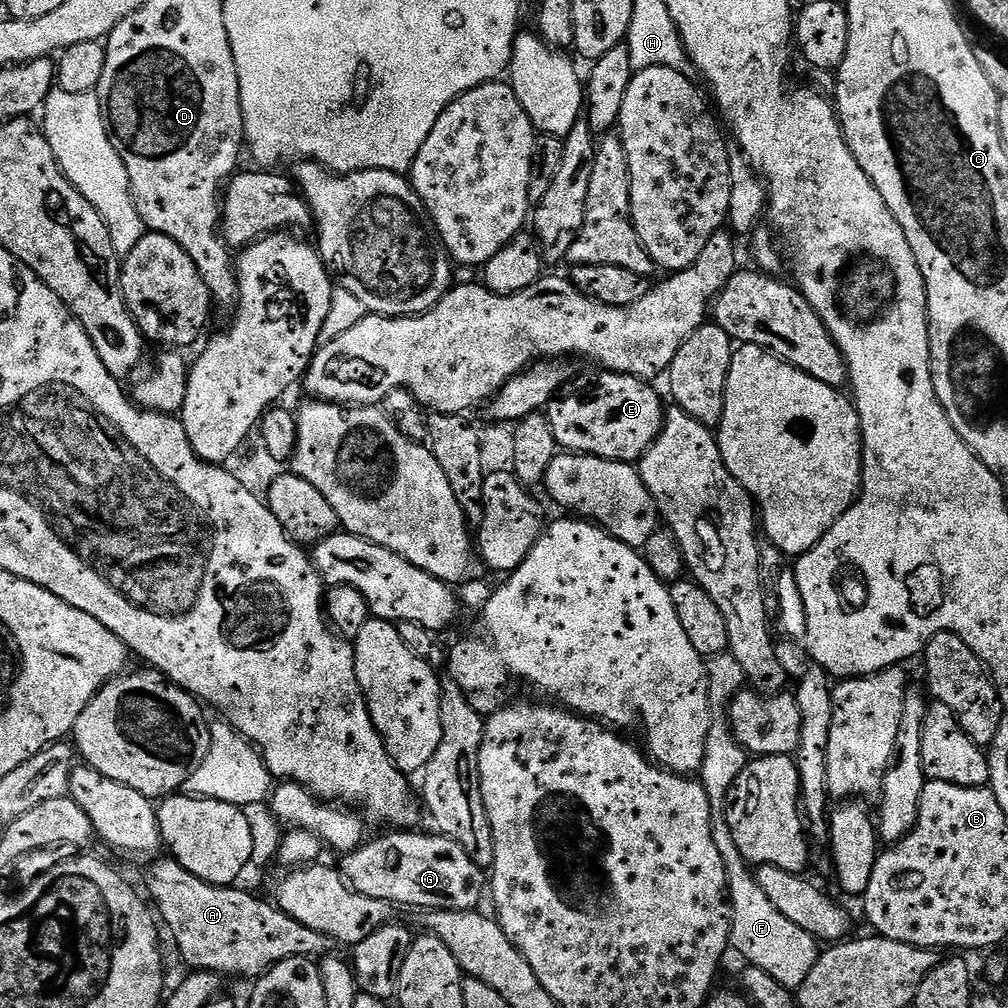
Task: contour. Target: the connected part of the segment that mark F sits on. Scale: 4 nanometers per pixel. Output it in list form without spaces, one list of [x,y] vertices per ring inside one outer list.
[[[716,718],[712,721],[712,729],[706,740],[706,754],[698,773],[698,779],[703,784],[710,798],[712,807],[712,833],[714,846],[718,846],[718,854],[722,854],[722,862],[728,875],[728,899],[732,905],[732,938],[731,947],[751,967],[766,970],[774,982],[778,982],[789,990],[799,990],[806,974],[814,970],[816,960],[822,948],[816,937],[812,936],[802,926],[794,926],[790,918],[784,917],[774,902],[766,898],[762,886],[758,886],[753,869],[747,860],[740,856],[738,846],[734,846],[734,834],[730,834],[730,822],[726,822],[724,807],[728,804],[730,786],[742,774],[750,759],[749,753],[736,739],[727,719]]]

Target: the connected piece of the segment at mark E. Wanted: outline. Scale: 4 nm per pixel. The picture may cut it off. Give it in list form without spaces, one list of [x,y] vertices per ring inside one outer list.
[[[605,371],[604,377],[585,396],[557,395],[549,400],[546,415],[550,430],[554,430],[557,445],[566,452],[582,452],[586,456],[597,456],[607,460],[639,461],[645,450],[656,441],[664,425],[666,404],[660,401],[658,393],[647,380],[627,376],[621,372]]]

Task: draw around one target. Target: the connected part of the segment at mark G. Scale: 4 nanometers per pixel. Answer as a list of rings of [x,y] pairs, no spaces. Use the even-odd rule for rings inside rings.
[[[392,830],[389,831],[389,836],[380,836],[377,840],[369,839],[367,842],[360,845],[360,847],[353,850],[353,852],[343,853],[342,862],[339,861],[338,867],[341,876],[351,884],[356,892],[366,894],[366,898],[374,898],[375,900],[384,900],[386,903],[399,906],[399,904],[409,904],[412,908],[420,908],[419,910],[443,910],[445,912],[471,912],[479,909],[480,899],[485,899],[486,896],[486,872],[485,869],[478,866],[478,862],[474,862],[474,858],[470,858],[470,854],[466,854],[466,850],[462,850],[462,846],[458,846],[458,842],[454,842],[448,836],[441,836],[439,834],[431,834],[427,836],[421,830]]]

